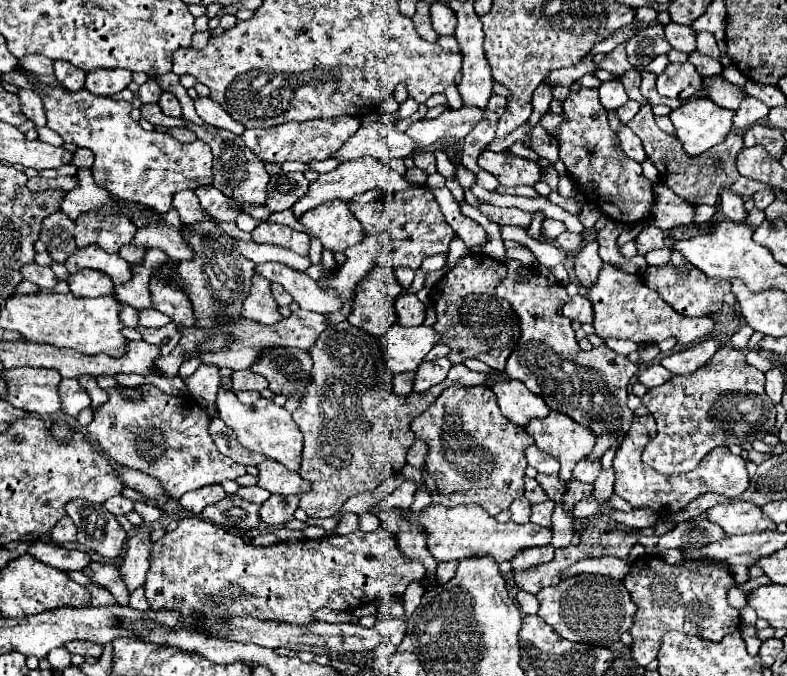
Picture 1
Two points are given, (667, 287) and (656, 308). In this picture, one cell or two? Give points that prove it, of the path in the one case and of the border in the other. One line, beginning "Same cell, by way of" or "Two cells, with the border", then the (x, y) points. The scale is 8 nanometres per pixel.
Two cells, with the border (642, 275), (643, 282), (646, 282), (647, 286), (656, 290), (656, 293), (659, 293), (659, 296), (679, 314), (688, 317), (711, 317)

